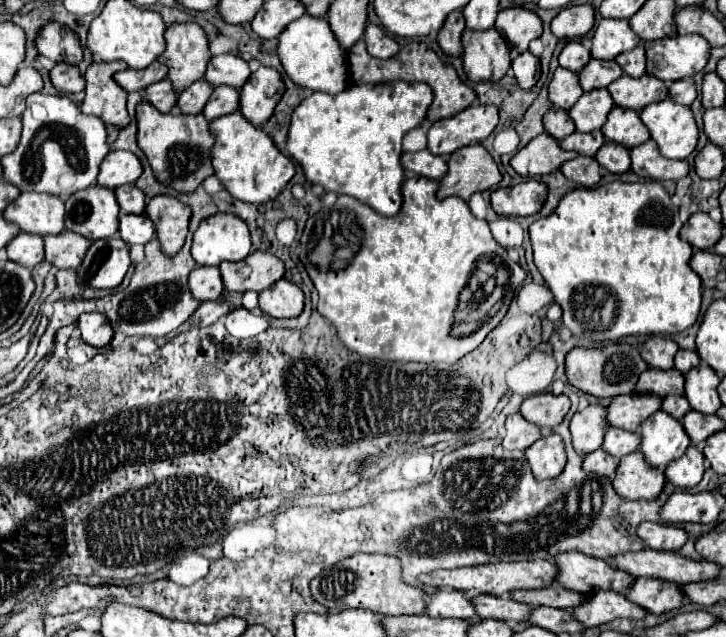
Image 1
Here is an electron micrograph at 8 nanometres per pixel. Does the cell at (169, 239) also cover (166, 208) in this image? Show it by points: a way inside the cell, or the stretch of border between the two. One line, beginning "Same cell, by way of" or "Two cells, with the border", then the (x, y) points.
Same cell, by way of (165, 224)

